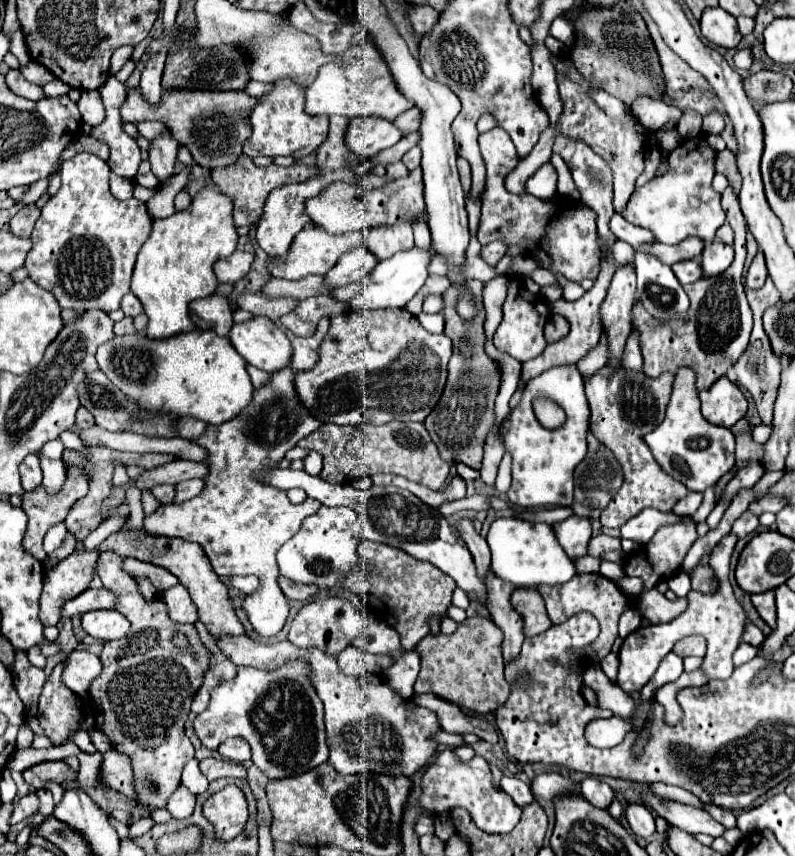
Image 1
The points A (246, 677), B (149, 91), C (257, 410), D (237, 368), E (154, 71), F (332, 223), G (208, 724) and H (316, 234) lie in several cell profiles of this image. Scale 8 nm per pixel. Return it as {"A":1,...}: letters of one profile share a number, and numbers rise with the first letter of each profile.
{"A":1,"B":2,"C":3,"D":4,"E":2,"F":5,"G":1,"H":6}

